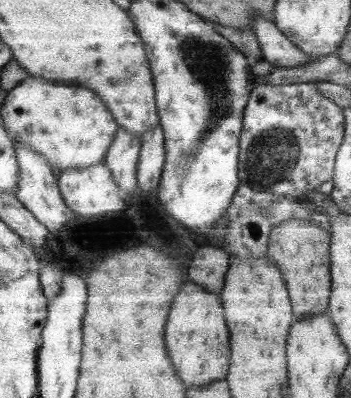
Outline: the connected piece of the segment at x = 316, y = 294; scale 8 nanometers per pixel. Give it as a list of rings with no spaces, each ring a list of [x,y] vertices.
[[[293,218],[275,226],[266,254],[284,274],[296,320],[316,316],[329,308],[332,292],[331,278],[331,233],[307,218]]]

